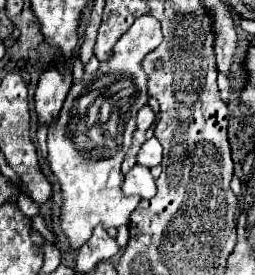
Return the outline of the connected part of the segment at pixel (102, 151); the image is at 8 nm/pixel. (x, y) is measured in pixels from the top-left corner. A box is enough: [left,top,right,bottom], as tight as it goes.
[48,16,160,250]

